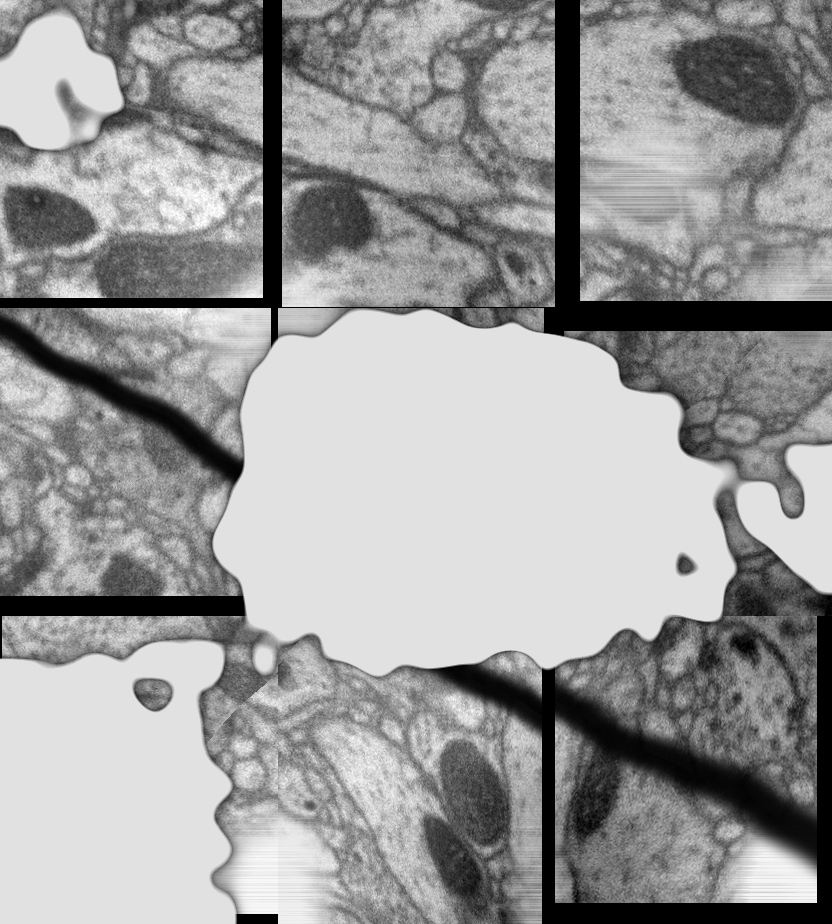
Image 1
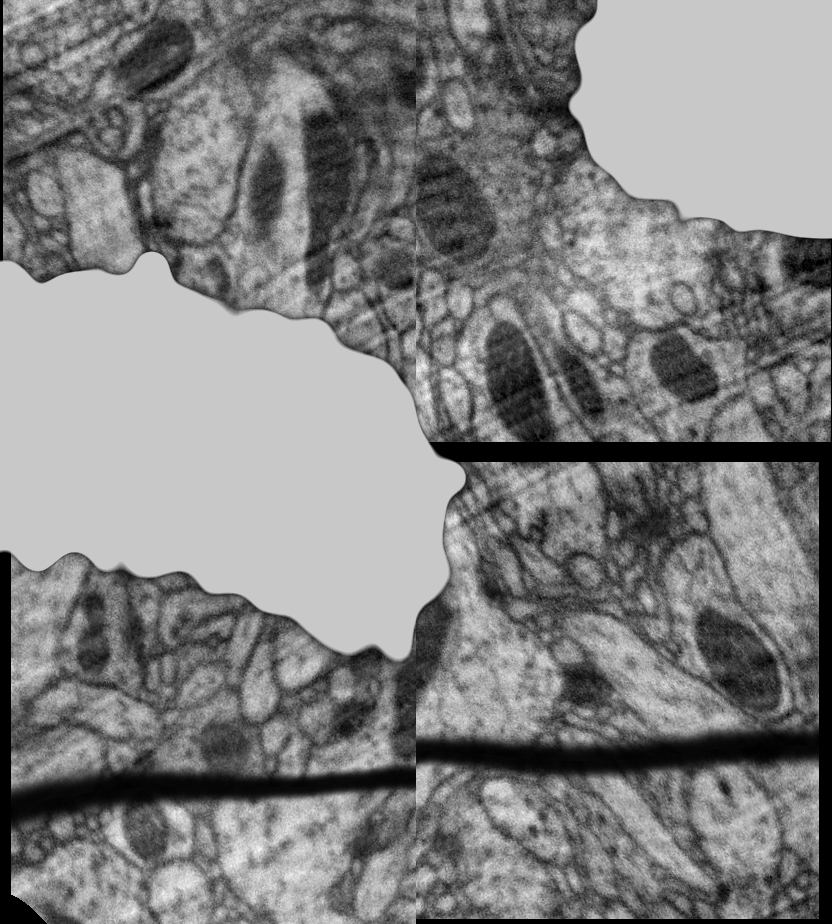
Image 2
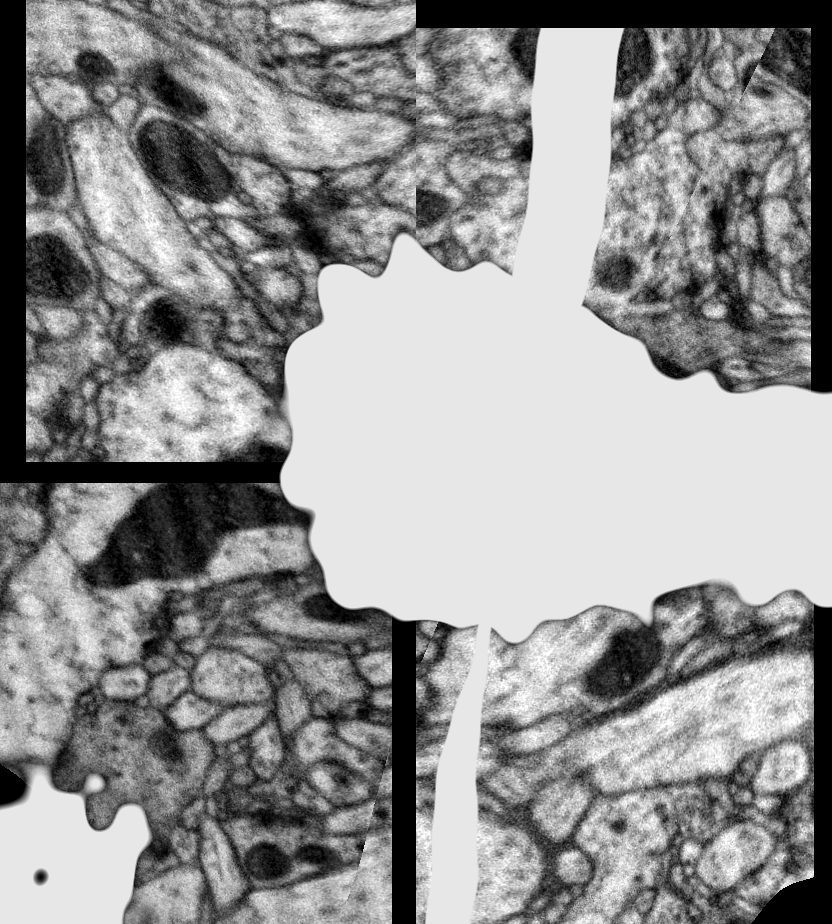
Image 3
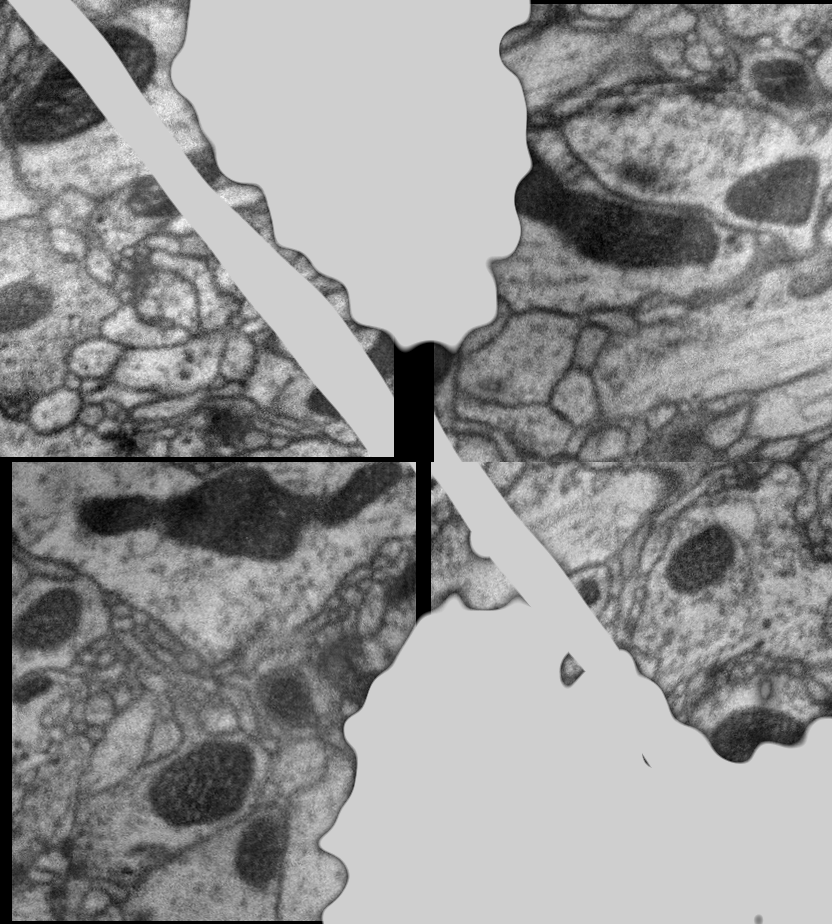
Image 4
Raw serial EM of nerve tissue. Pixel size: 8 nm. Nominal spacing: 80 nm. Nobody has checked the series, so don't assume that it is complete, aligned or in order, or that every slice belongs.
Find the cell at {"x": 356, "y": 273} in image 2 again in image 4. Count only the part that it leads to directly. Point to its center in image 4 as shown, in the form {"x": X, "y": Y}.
{"x": 591, "y": 339}

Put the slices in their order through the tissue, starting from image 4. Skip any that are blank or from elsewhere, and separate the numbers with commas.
4, 1, 3, 2

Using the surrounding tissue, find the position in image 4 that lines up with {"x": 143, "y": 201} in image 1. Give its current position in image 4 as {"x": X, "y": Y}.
{"x": 676, "y": 171}

